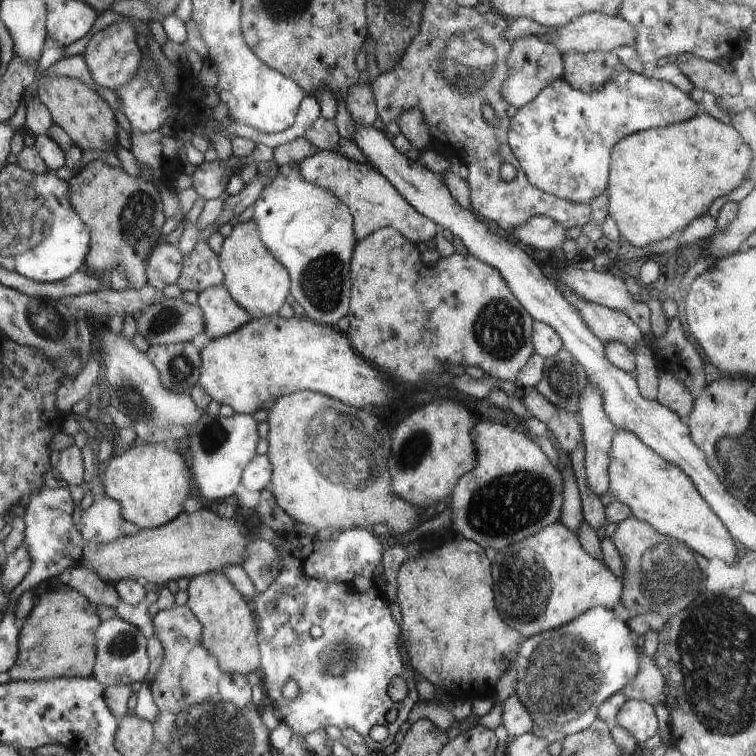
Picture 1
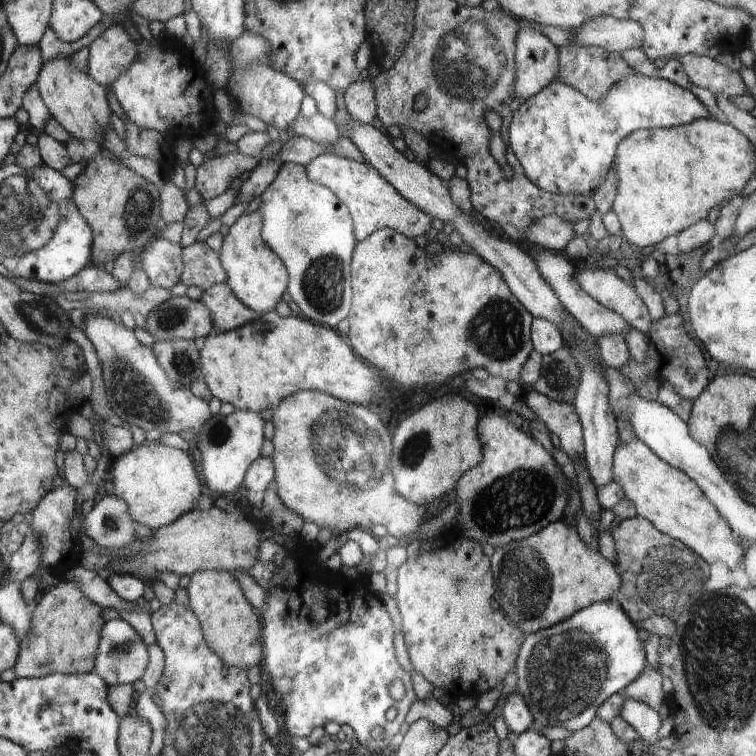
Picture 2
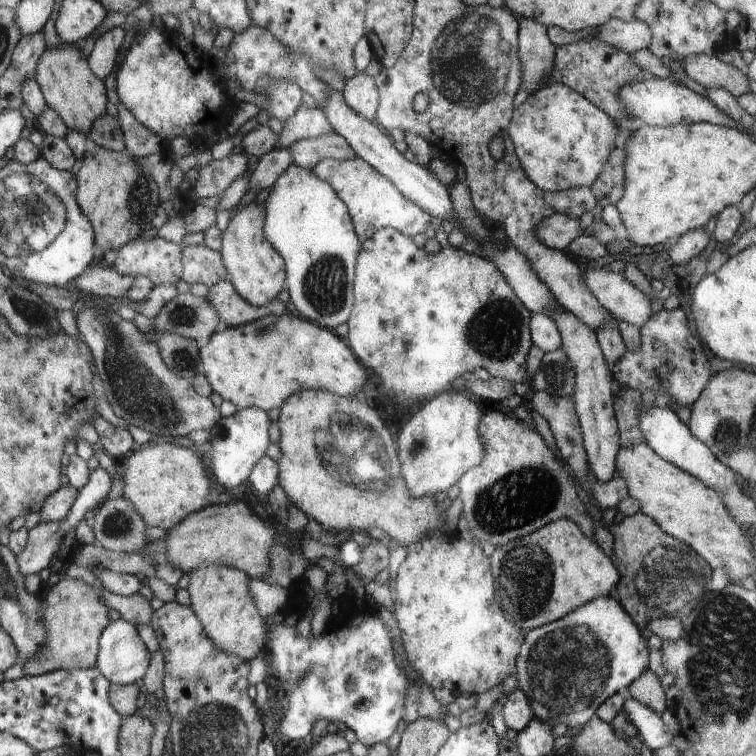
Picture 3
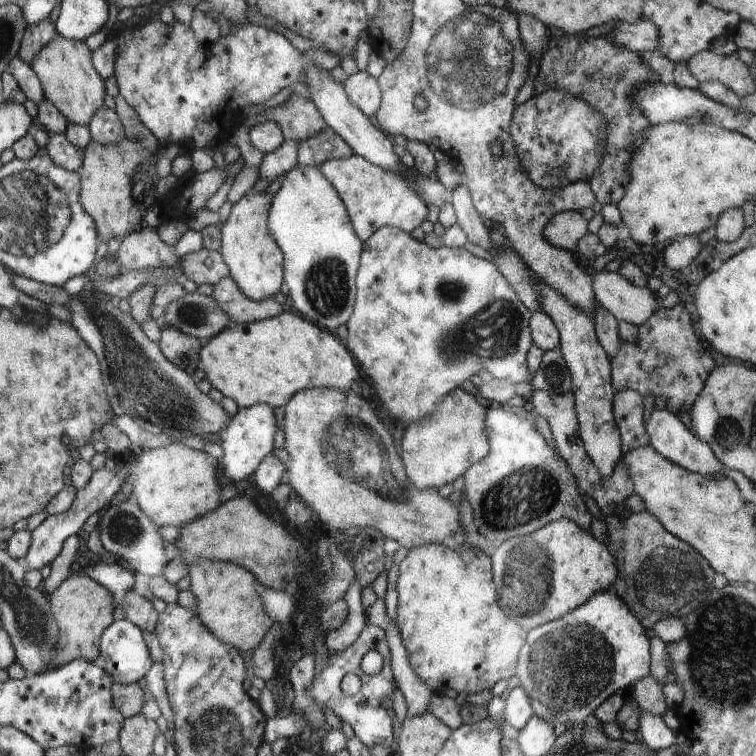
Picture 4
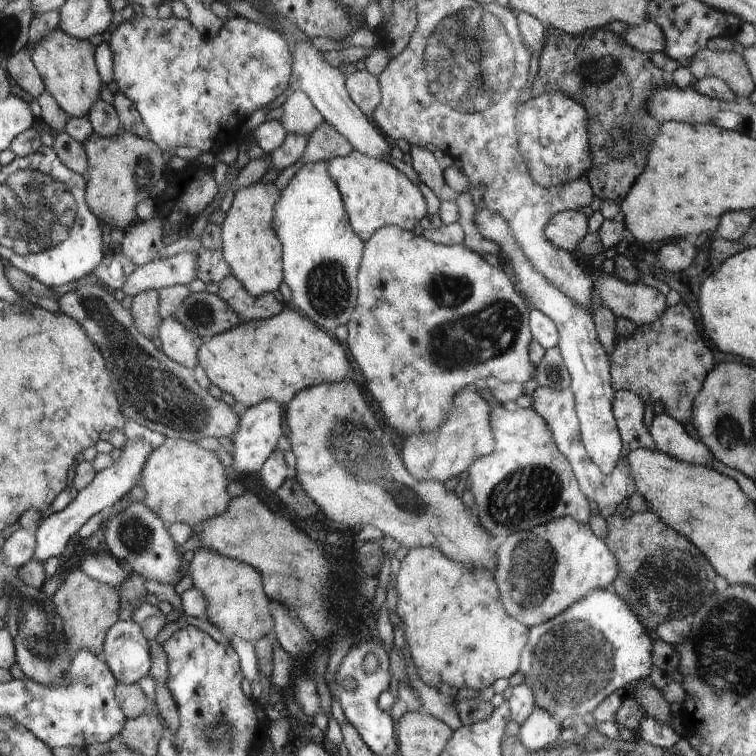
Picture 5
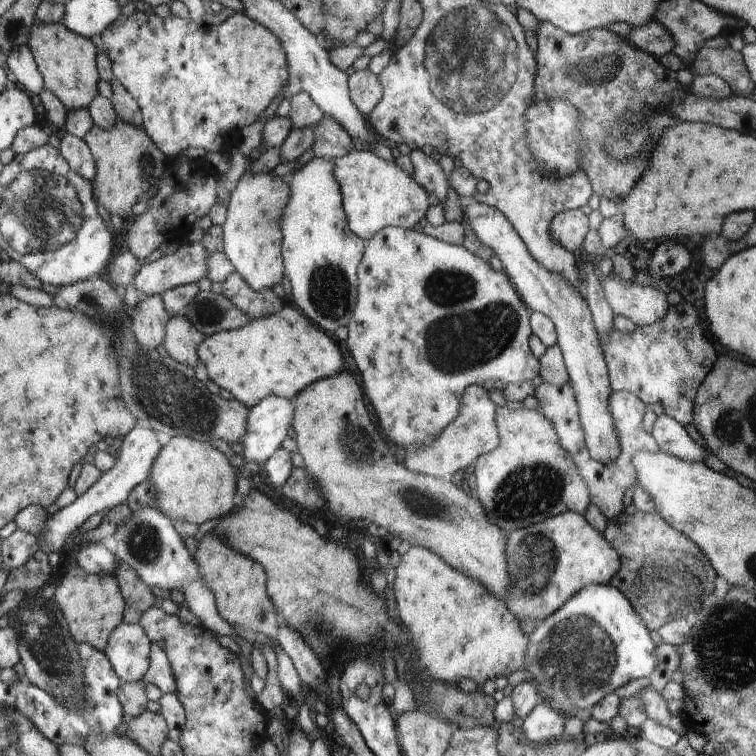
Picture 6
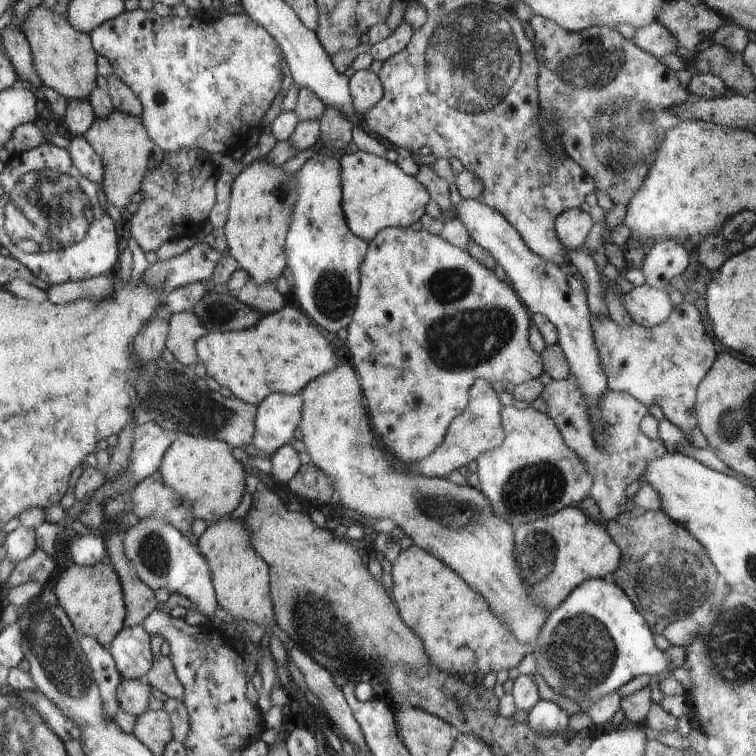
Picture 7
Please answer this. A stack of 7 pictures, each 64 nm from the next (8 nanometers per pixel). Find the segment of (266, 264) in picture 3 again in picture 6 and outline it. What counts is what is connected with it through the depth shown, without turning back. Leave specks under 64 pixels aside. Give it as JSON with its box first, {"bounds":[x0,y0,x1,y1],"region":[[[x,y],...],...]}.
{"bounds":[221,172,290,291],"region":[[[246,172],[234,188],[227,214],[221,230],[223,251],[233,270],[253,288],[254,291],[272,289],[274,284],[282,282],[285,266],[282,266],[283,254],[280,254],[281,215],[290,199],[288,180],[275,177],[270,173],[250,175]]]}

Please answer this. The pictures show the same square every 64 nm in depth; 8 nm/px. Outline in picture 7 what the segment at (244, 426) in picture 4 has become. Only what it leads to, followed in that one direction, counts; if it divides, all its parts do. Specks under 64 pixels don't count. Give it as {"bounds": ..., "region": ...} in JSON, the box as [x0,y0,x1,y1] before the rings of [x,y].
{"bounds":[254,393,302,456],"region":[[[271,393],[260,402],[254,418],[254,442],[262,454],[270,456],[286,444],[302,420],[302,394]]]}

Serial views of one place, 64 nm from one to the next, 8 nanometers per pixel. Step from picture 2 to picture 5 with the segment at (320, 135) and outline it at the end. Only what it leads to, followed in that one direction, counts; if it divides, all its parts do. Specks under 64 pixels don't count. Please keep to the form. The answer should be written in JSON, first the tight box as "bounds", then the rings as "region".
{"bounds":[282,89,325,137],"region":[[[300,89],[288,96],[283,109],[282,122],[287,134],[302,134],[309,137],[322,122],[325,122],[322,114],[312,104],[310,97]]]}

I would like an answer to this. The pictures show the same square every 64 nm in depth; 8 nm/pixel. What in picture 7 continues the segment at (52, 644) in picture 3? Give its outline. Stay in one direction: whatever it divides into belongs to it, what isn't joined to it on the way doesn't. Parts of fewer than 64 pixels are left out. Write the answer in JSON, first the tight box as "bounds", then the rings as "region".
{"bounds":[56,562,128,647],"region":[[[98,562],[96,566],[82,566],[75,563],[63,573],[56,591],[60,606],[74,622],[80,636],[94,636],[106,647],[114,642],[114,638],[125,628],[125,618],[128,612],[125,609],[122,586],[114,564]]]}

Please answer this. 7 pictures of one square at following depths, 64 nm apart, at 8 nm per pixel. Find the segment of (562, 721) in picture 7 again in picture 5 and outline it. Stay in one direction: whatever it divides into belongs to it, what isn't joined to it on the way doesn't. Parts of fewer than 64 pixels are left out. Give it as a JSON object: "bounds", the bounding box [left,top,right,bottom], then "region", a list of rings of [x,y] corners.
{"bounds":[520,707,560,752],"region":[[[536,707],[520,726],[521,742],[530,752],[546,750],[557,742],[558,734],[560,734],[558,726],[560,724],[556,722],[552,715]]]}

